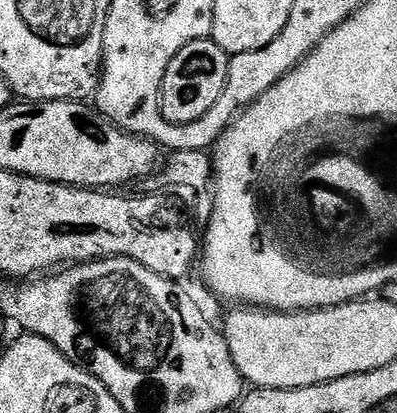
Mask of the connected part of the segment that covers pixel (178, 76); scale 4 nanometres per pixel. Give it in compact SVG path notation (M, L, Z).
M209 38L192 40L192 44L184 44L176 56L172 56L172 64L168 64L168 72L164 72L164 80L160 84L158 103L160 112L168 124L183 126L192 124L220 100L224 88L228 84L228 68L231 57L223 48Z

